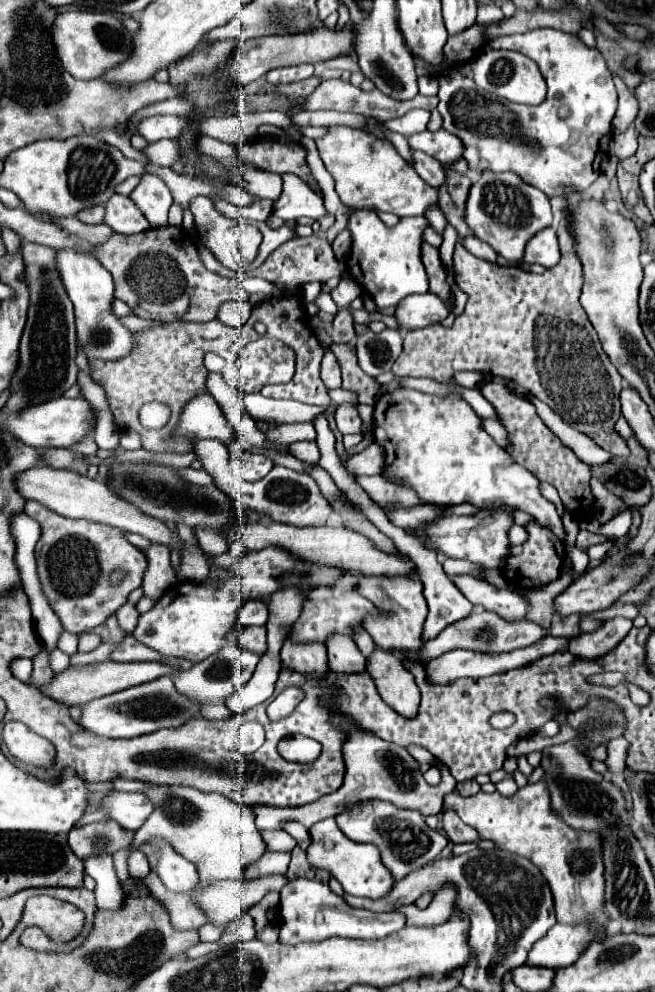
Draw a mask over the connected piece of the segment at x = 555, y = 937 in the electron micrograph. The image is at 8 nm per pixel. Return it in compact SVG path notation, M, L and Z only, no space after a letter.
M556 923L546 937L534 943L526 965L556 969L572 965L584 951L584 945L596 937L596 929L588 923L560 925Z

